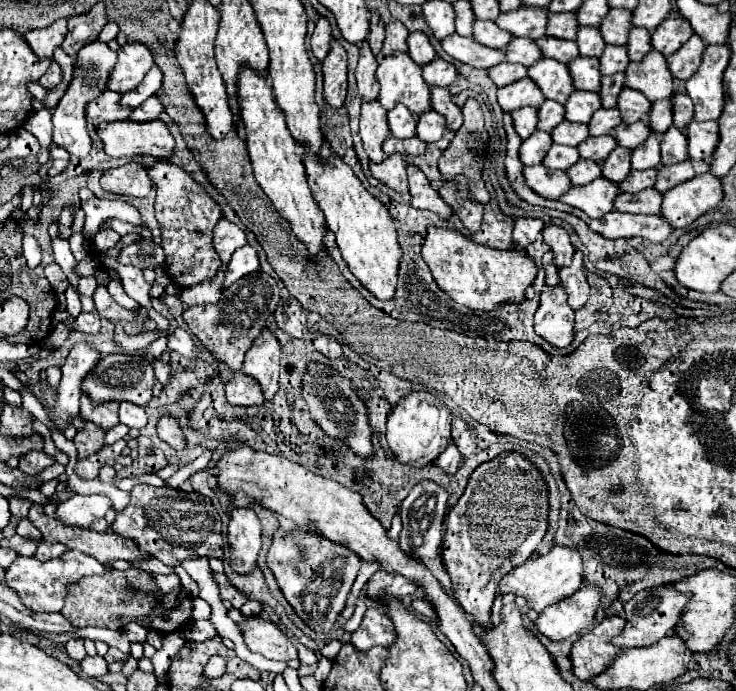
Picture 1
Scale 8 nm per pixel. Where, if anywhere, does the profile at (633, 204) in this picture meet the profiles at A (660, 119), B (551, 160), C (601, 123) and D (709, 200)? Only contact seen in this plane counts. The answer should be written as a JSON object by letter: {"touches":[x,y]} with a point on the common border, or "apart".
{"A":"apart","B":"apart","C":"apart","D":{"touches":[661,204]}}

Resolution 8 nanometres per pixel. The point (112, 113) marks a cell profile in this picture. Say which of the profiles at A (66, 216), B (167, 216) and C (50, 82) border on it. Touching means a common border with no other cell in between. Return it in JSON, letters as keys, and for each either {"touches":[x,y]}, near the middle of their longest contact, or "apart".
{"A":"apart","B":"apart","C":"apart"}

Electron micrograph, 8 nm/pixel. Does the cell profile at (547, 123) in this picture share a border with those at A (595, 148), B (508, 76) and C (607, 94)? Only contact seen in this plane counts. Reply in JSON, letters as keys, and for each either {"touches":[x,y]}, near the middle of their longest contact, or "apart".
{"A":"apart","B":"apart","C":"apart"}

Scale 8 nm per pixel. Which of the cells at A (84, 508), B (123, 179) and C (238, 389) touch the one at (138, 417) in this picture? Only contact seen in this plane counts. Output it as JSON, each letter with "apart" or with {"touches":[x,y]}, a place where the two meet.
{"A":"apart","B":"apart","C":"apart"}

